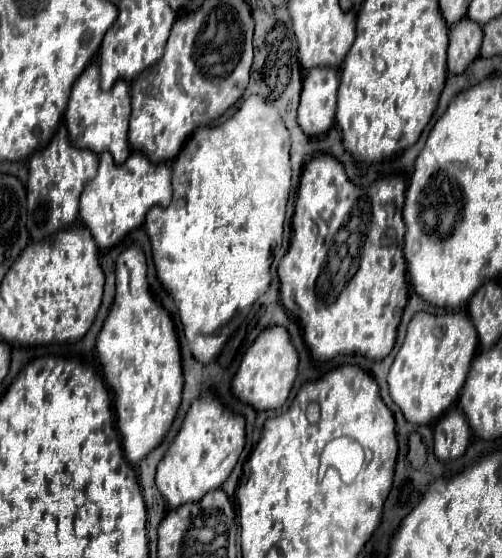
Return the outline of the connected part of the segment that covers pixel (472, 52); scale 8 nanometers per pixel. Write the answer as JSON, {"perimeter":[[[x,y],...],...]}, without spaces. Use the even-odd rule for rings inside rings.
{"perimeter":[[[461,19],[449,29],[449,59],[447,69],[453,75],[463,73],[477,57],[483,43],[483,29],[471,19]]]}

